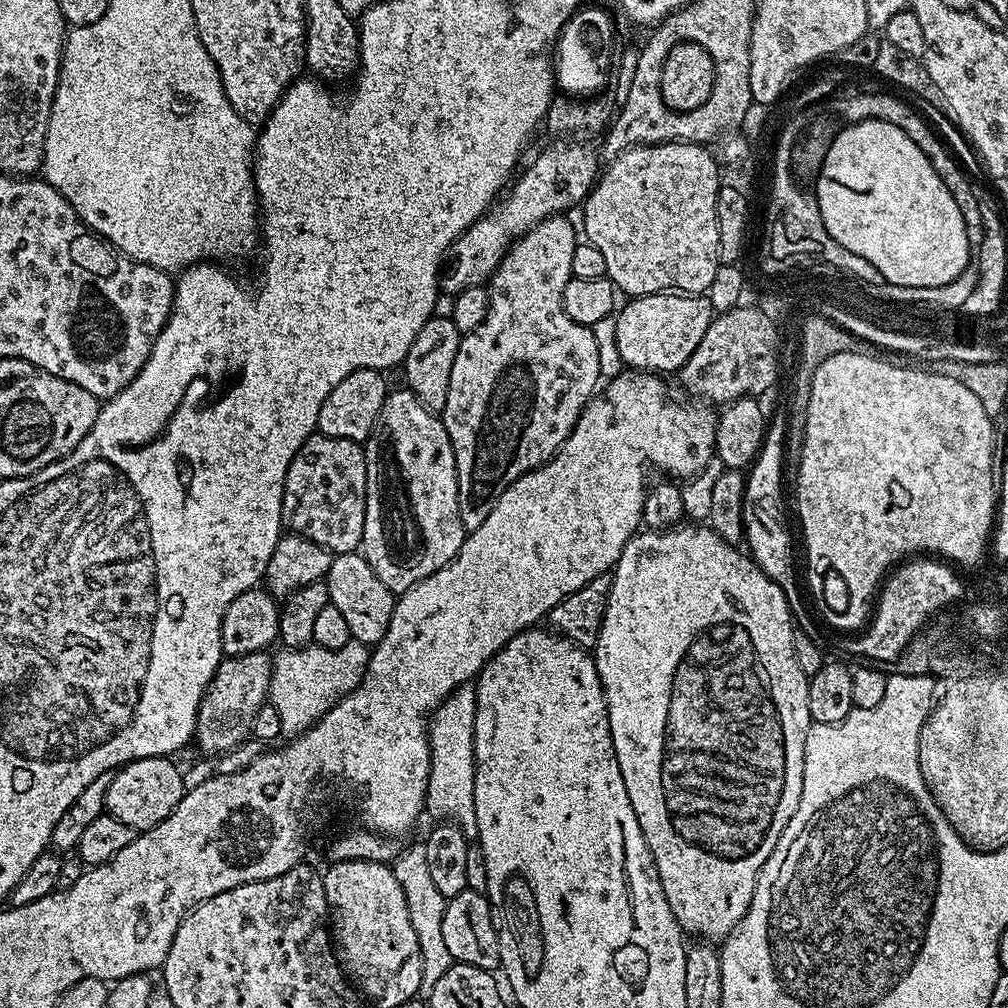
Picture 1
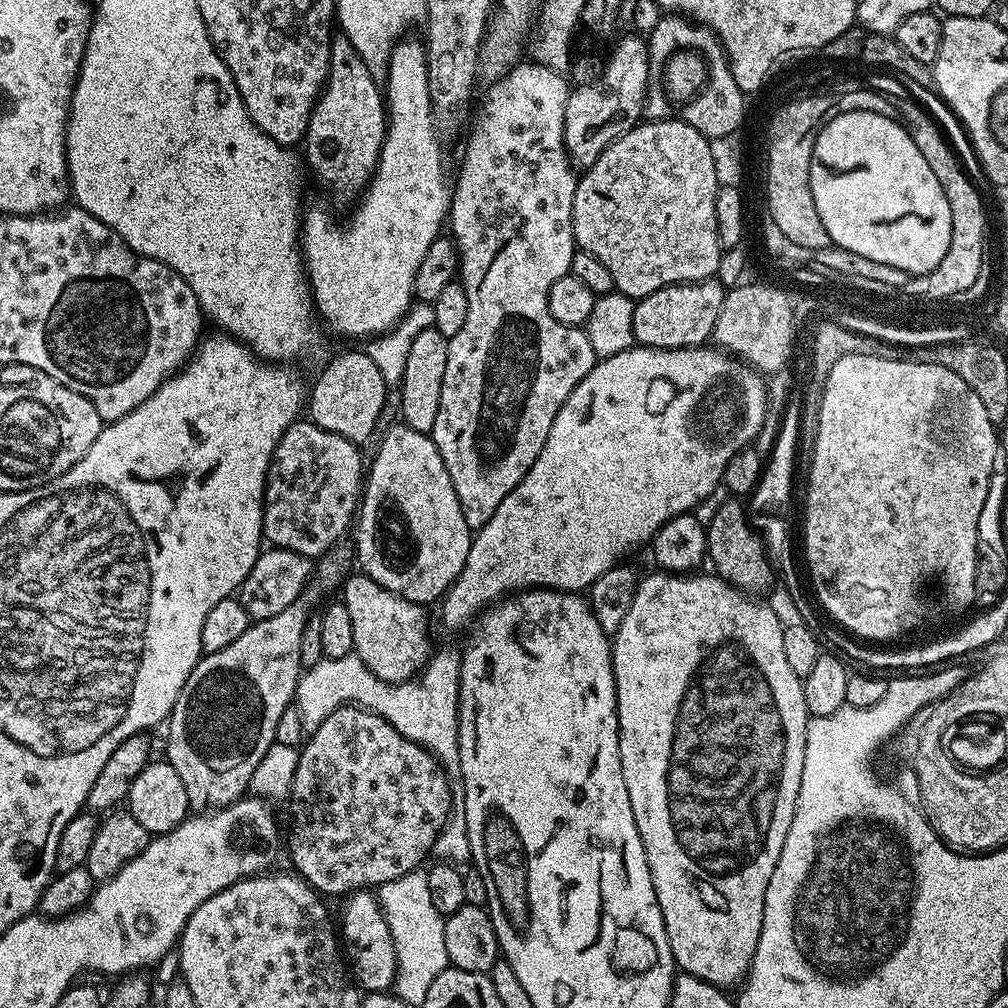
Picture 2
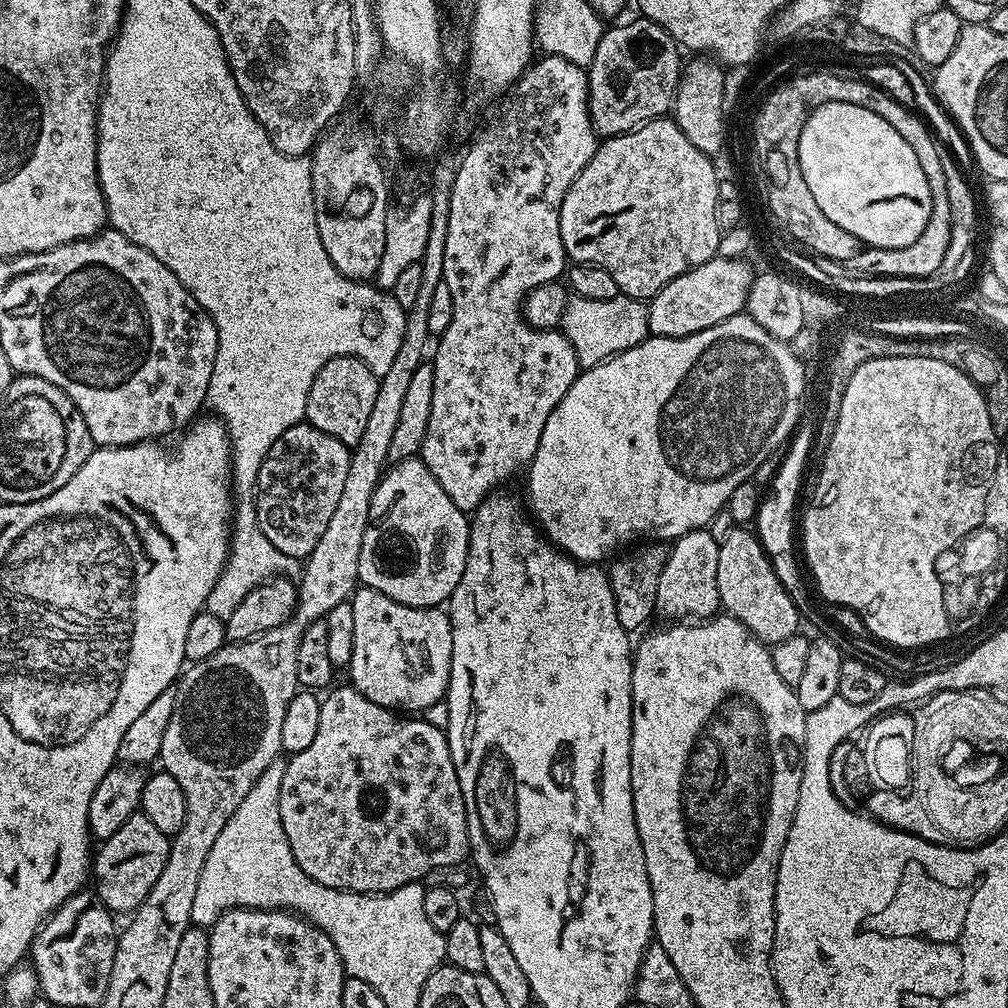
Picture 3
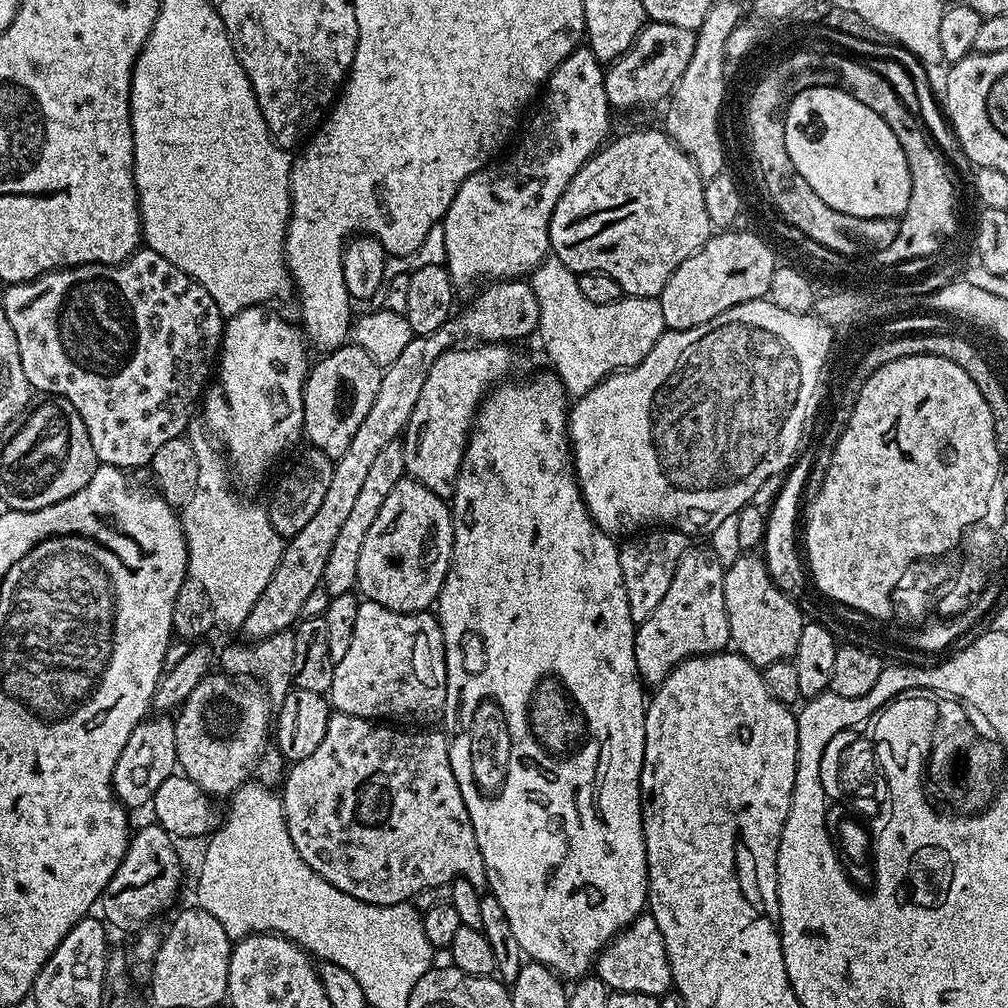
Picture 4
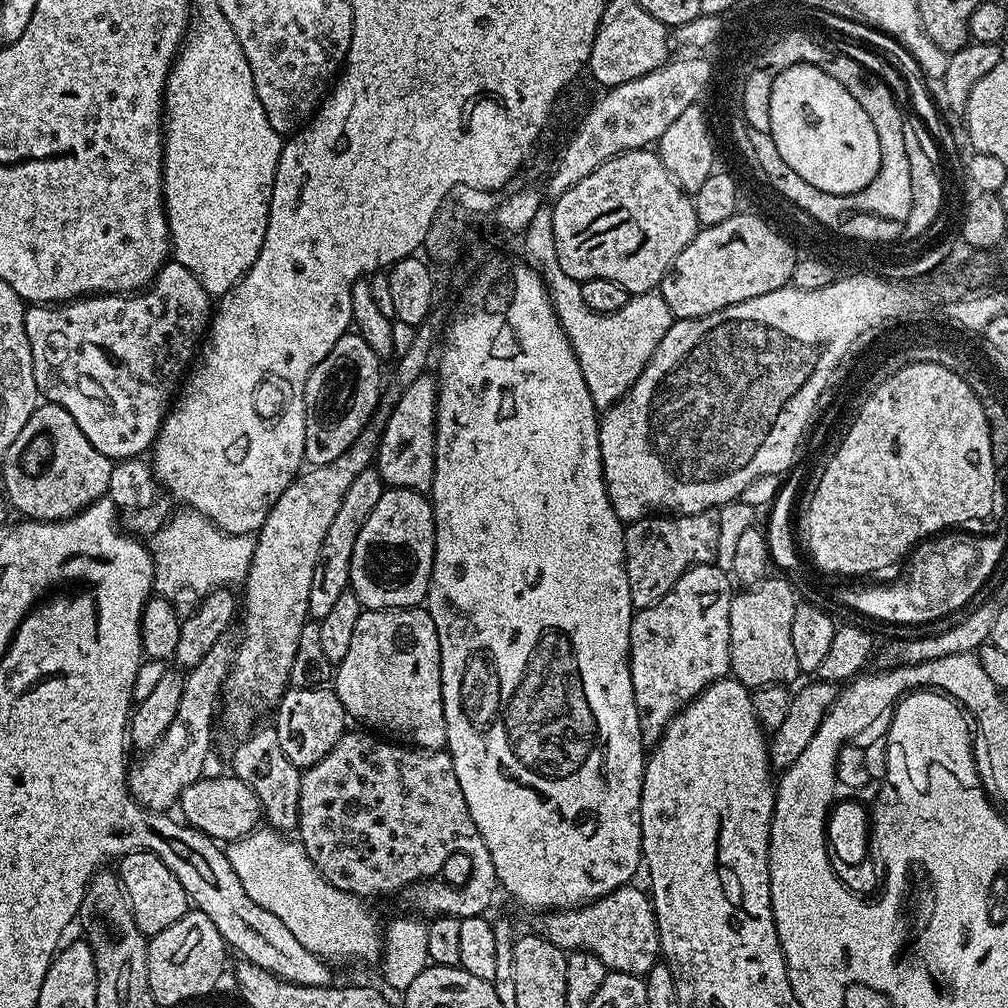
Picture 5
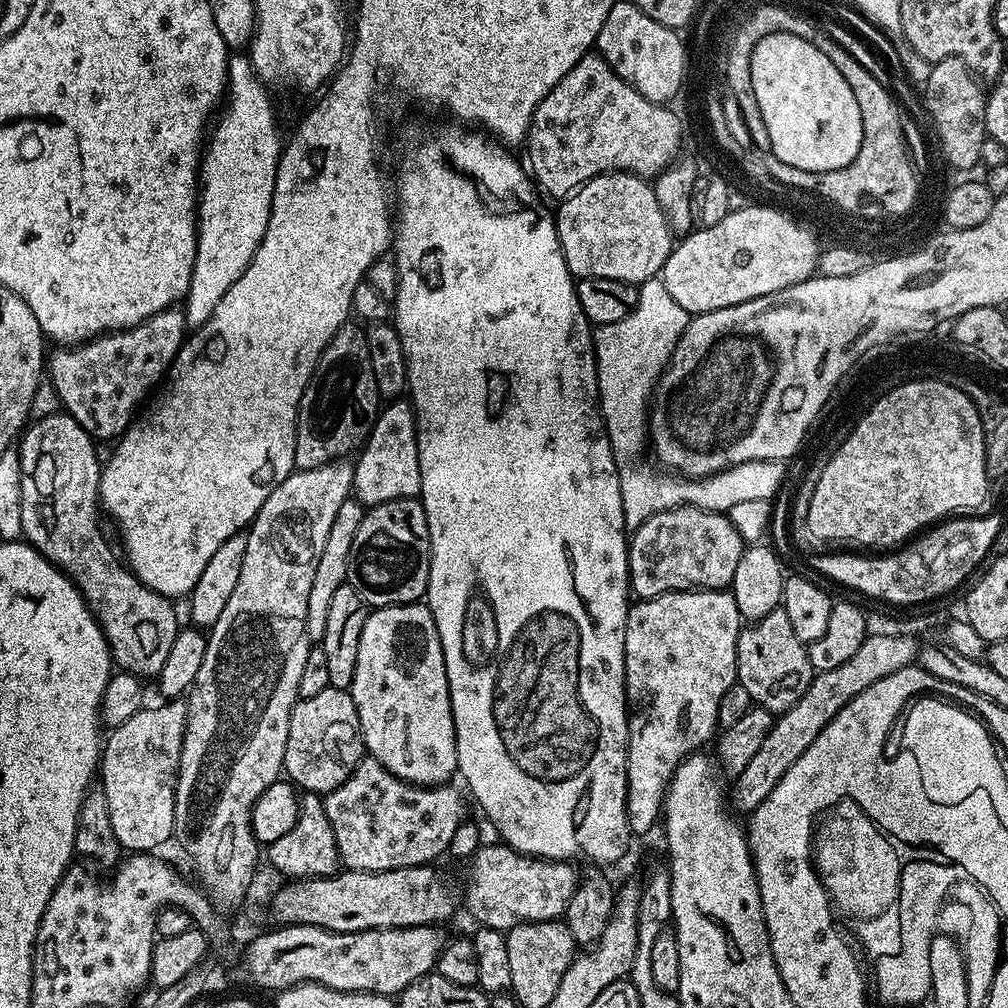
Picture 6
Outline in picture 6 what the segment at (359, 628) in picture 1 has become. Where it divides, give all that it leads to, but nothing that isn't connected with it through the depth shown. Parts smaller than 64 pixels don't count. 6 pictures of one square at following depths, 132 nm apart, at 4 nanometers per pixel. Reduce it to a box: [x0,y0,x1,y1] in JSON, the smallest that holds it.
[350,603,457,786]

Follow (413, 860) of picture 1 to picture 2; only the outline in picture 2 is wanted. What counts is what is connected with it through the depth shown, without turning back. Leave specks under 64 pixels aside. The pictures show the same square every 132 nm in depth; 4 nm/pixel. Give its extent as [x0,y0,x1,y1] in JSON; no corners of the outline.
[378,867,449,1006]

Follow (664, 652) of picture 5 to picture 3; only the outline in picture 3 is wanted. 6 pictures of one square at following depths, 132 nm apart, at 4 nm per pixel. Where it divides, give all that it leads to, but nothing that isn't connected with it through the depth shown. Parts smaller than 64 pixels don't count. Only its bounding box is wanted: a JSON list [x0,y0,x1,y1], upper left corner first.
[656,528,721,622]

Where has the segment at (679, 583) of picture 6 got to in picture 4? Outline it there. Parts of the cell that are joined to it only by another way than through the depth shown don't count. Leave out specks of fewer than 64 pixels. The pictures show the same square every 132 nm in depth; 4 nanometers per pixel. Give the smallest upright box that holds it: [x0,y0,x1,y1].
[619,526,690,626]

